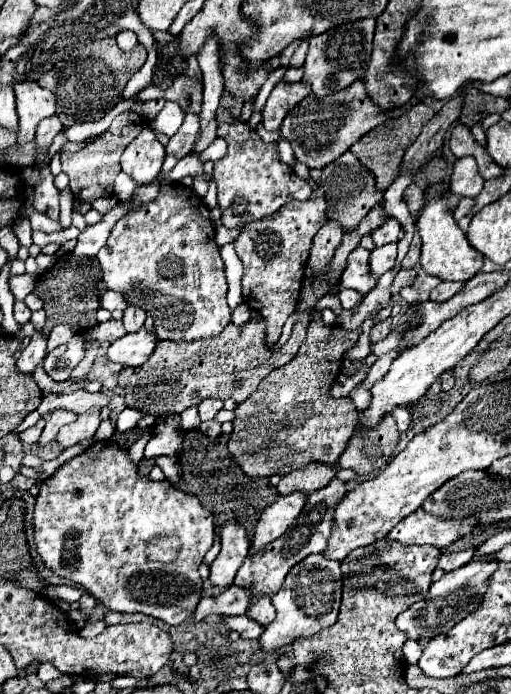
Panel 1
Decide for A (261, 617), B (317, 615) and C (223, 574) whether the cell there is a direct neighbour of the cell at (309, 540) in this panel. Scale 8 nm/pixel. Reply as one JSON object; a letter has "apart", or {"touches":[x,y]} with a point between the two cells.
{"A":{"touches":[262,593]},"B":{"touches":[291,568]},"C":{"touches":[239,568]}}

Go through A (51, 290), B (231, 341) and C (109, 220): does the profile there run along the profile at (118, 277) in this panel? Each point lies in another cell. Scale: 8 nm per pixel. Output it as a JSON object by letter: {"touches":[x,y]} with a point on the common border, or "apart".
{"A":{"touches":[101,273]},"B":{"touches":[196,339]},"C":{"touches":[110,231]}}

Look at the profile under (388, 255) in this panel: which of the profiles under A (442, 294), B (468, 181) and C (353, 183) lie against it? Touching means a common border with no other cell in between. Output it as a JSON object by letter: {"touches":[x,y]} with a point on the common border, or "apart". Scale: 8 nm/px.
{"A":"apart","B":"apart","C":"apart"}

